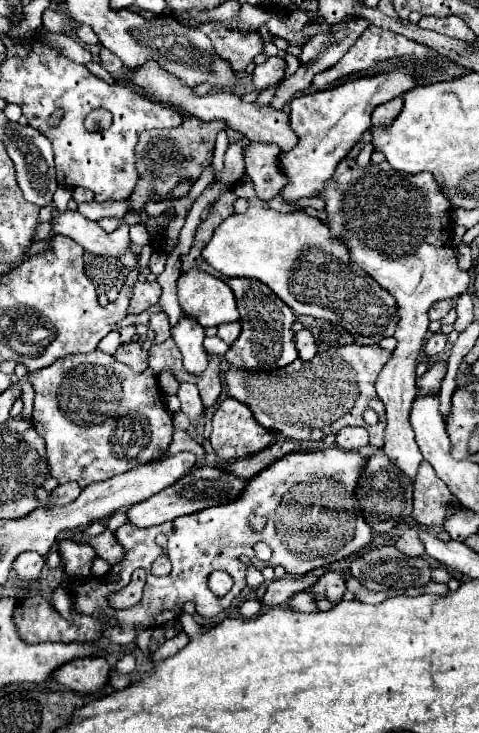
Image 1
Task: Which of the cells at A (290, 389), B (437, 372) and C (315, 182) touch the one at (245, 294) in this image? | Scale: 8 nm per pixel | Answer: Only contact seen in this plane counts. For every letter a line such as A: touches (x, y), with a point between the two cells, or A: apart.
A: touches (263, 370)
B: apart
C: apart

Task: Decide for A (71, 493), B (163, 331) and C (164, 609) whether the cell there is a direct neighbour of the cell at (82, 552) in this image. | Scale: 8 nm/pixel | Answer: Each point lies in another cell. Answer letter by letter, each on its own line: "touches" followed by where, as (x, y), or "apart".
A: apart
B: apart
C: touches (83, 577)

